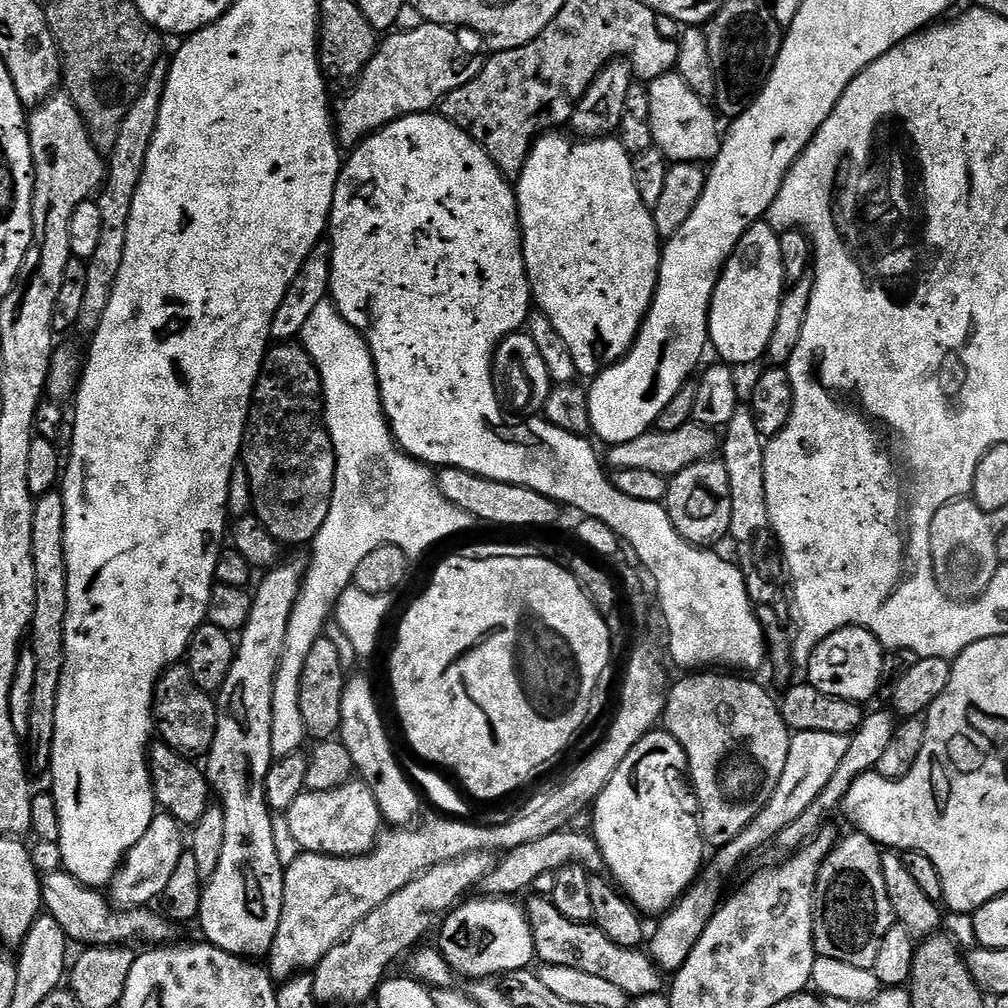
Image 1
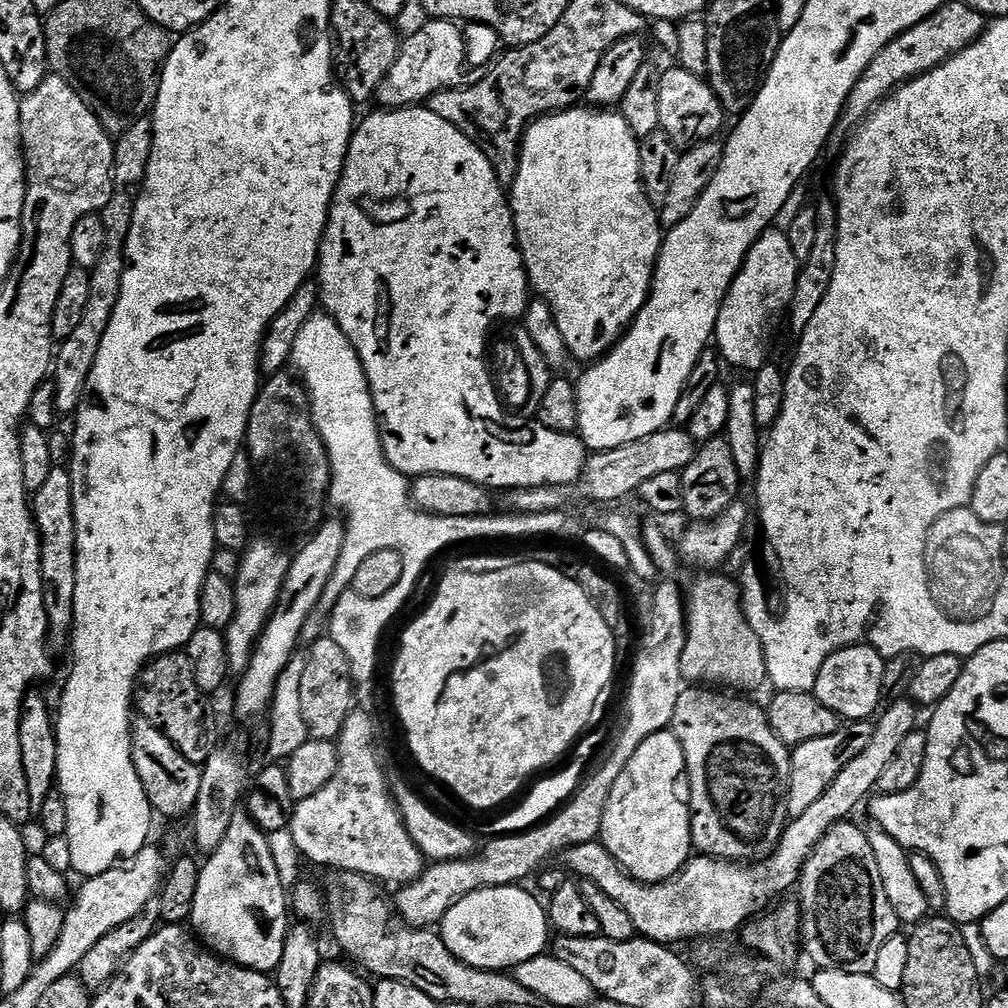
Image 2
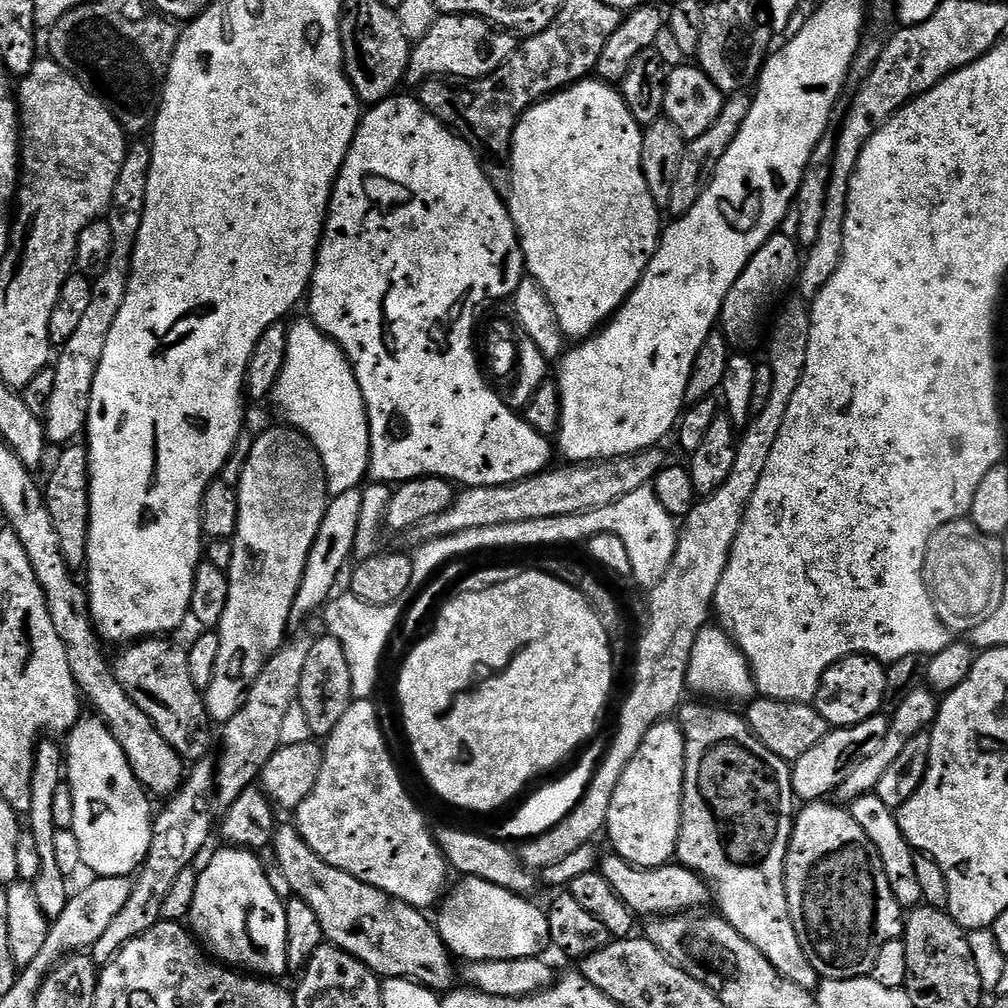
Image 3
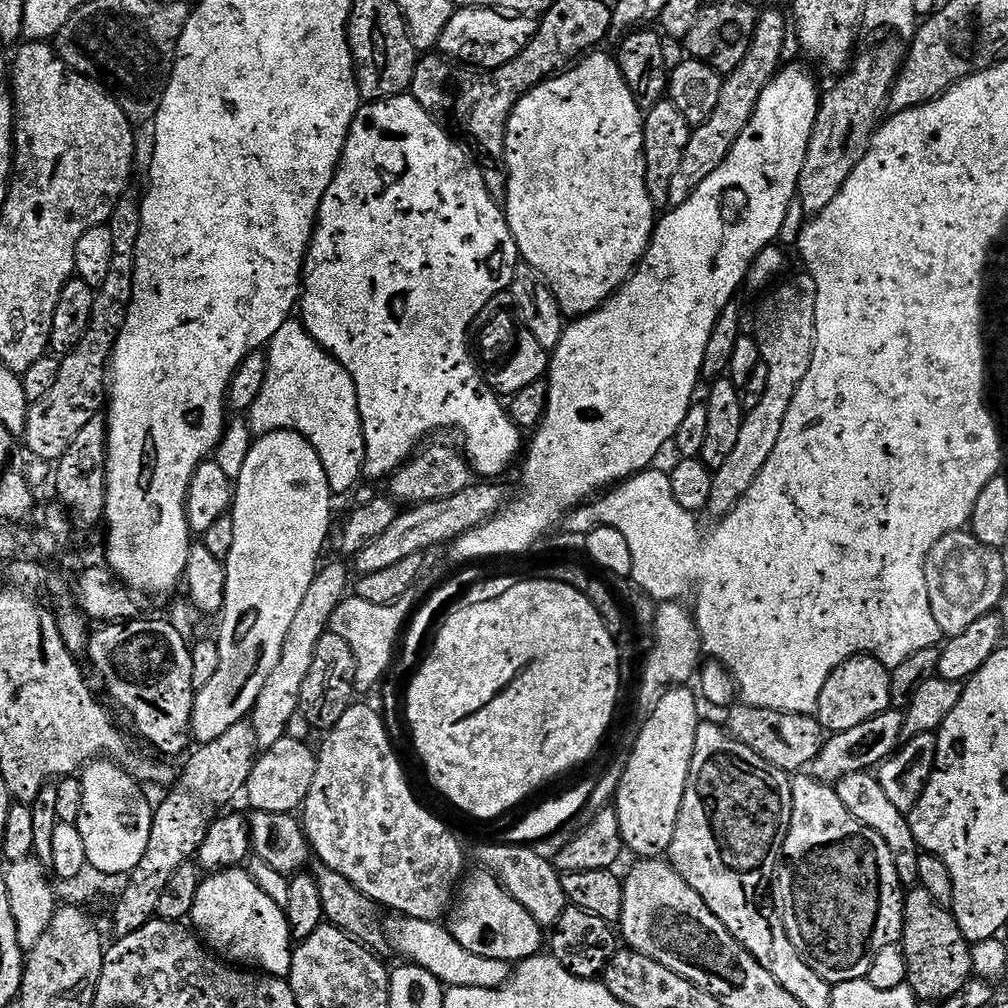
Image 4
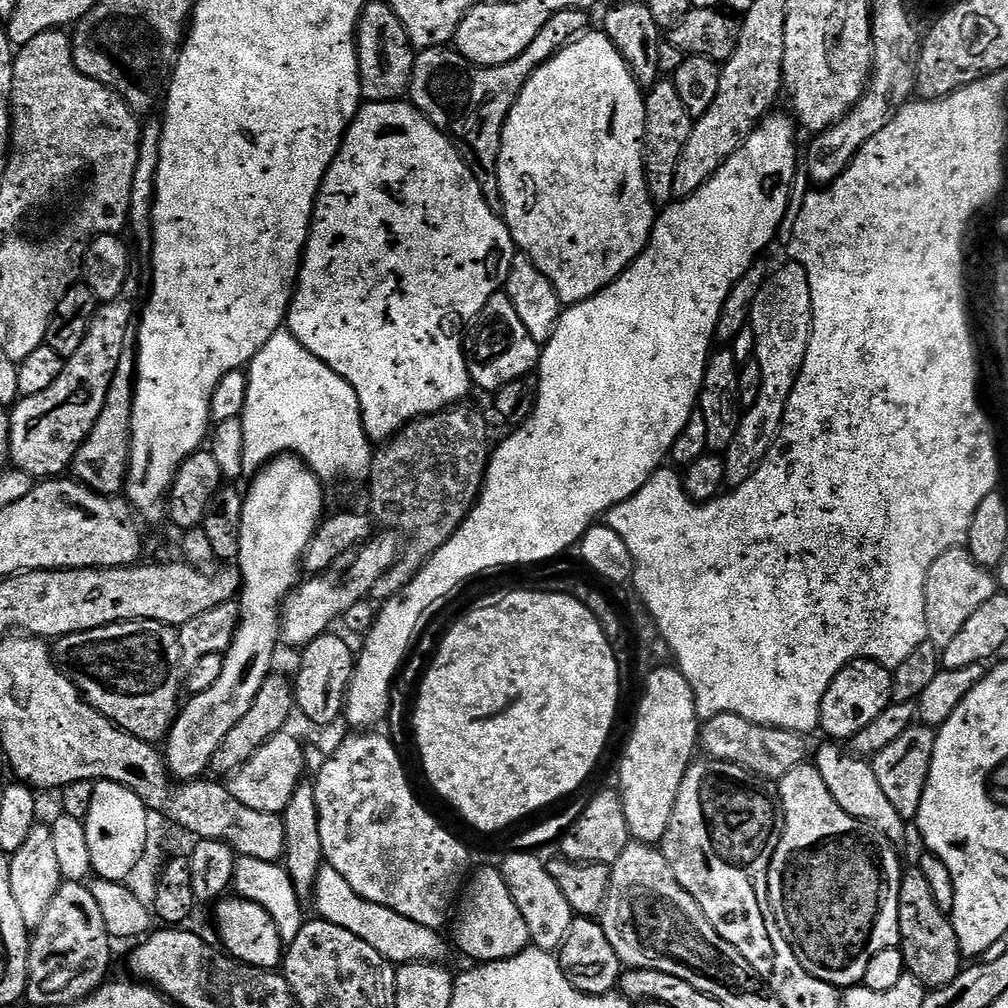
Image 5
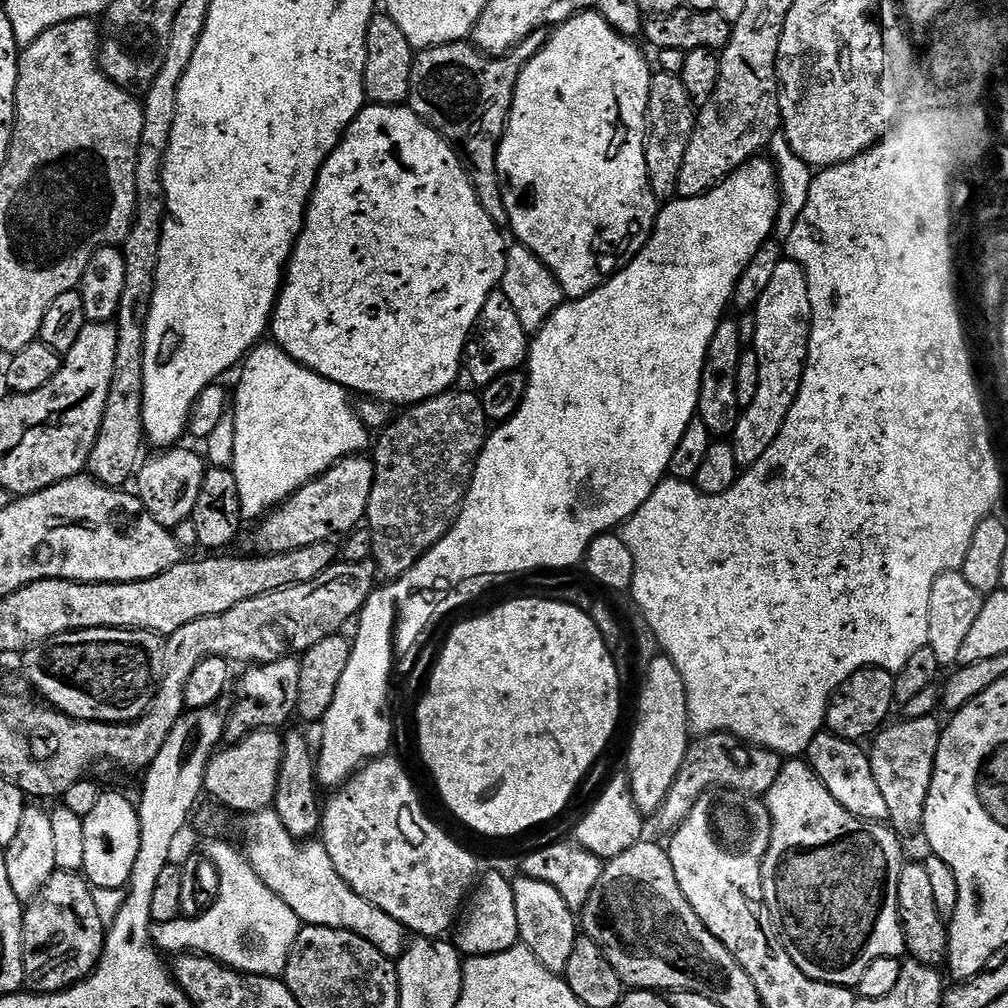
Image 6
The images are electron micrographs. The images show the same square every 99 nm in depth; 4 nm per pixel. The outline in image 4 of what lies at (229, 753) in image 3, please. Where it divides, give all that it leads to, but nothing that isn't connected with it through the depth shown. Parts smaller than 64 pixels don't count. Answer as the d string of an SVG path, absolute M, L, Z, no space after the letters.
M332 562L328 565L326 565L326 564L327 563L325 563L317 571L316 578L315 578L314 582L311 583L310 589L306 592L306 597L303 598L303 600L302 600L301 608L298 609L297 615L293 619L293 624L291 624L289 627L289 633L286 634L286 638L284 639L283 648L282 648L282 655L280 658L278 658L278 663L276 666L274 666L274 670L272 670L270 672L269 677L266 678L266 682L264 683L264 686L262 686L262 691L260 691L260 694L258 694L258 700L256 700L255 706L251 710L250 722L254 726L254 734L256 735L256 742L257 742L257 745L259 745L259 747L261 749L265 749L265 748L269 748L270 746L274 746L274 742L278 742L279 740L281 740L281 738L283 738L283 736L288 735L289 722L293 718L294 714L299 711L302 683L305 682L306 675L310 672L310 665L311 665L312 661L314 660L314 650L317 649L317 644L321 640L321 638L324 636L324 633L327 632L330 618L331 618L335 608L337 608L338 605L341 603L341 601L345 598L346 593L347 593L347 590L346 590L347 586L349 589L350 580L349 580L349 584L348 584L348 570L347 570L345 564L342 562Z

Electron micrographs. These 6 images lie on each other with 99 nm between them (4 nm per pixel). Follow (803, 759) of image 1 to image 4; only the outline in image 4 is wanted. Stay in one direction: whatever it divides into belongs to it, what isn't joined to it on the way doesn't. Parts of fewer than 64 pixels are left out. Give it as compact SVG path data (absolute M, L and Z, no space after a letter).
M889 710L862 722L862 726L854 726L854 730L829 735L822 750L810 765L811 775L824 784L835 785L837 780L846 778L846 774L858 774L875 769L900 747L903 725L903 711Z

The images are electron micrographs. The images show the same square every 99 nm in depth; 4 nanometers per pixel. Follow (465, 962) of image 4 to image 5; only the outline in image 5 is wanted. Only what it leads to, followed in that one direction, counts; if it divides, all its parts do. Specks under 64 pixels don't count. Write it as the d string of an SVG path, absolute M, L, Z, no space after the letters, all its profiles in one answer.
M327 866L321 868L316 878L314 897L316 896L315 915L334 926L342 926L342 930L350 930L350 934L358 934L362 942L374 946L382 958L386 958L394 966L415 964L417 962L444 962L448 956L448 944L440 937L435 928L418 926L418 922L410 922L410 918L402 918L402 914L394 914L386 906L378 906L366 898L362 898L338 874L338 870Z

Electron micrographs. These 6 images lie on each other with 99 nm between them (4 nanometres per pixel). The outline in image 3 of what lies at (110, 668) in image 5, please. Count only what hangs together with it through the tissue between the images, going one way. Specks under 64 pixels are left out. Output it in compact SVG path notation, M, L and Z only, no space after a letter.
M145 638L129 643L123 649L124 652L117 660L114 660L114 671L122 690L134 698L138 710L142 710L154 722L158 734L174 746L174 750L185 762L195 762L203 760L209 755L208 751L213 751L214 736L212 740L213 721L208 715L208 705L201 689L194 686L194 681L190 678L190 662L188 661L187 647L182 643L175 644L172 638Z

